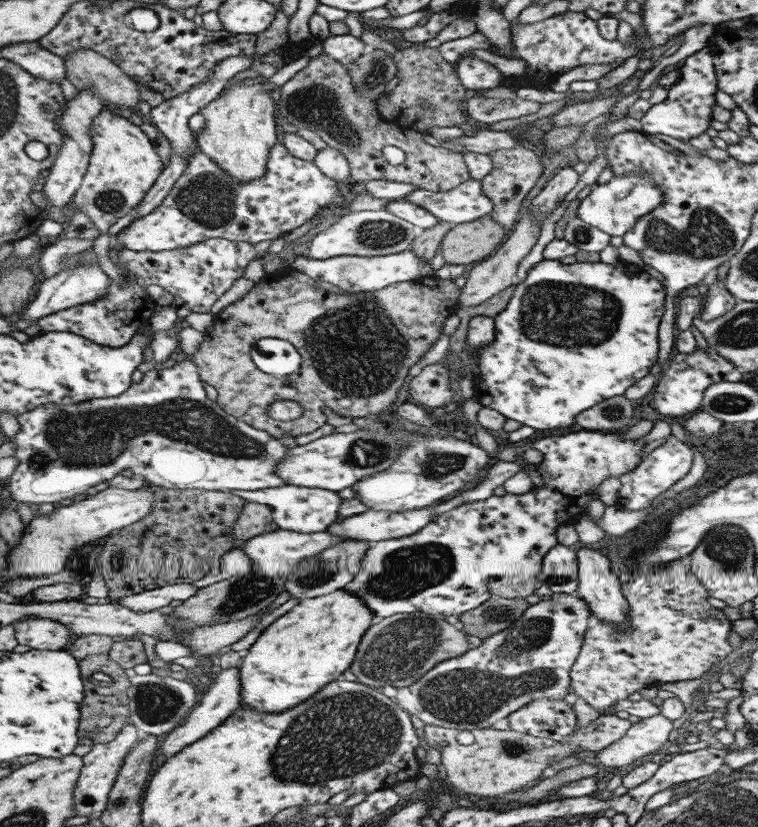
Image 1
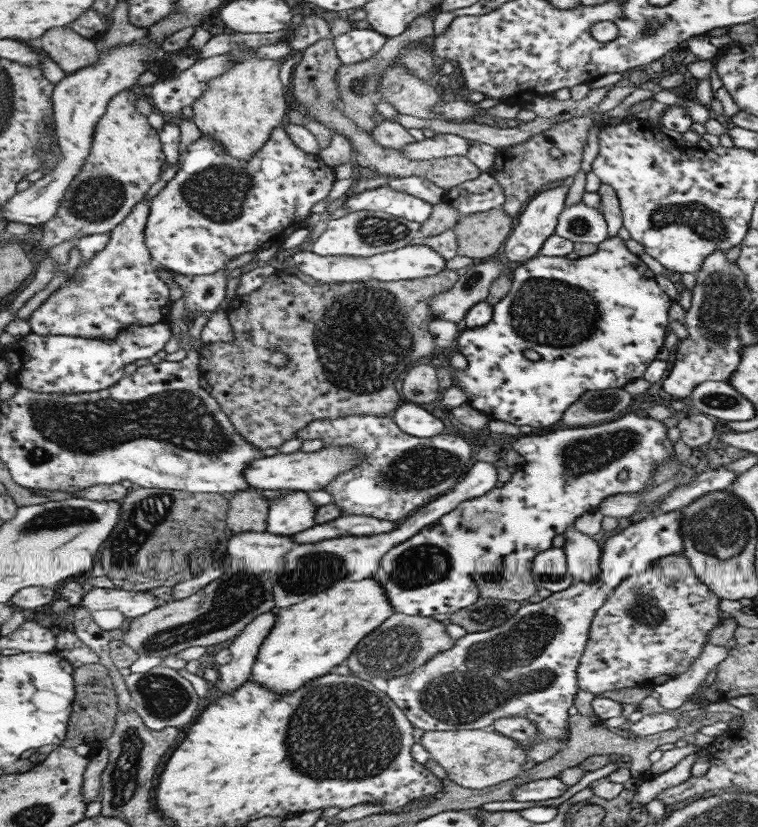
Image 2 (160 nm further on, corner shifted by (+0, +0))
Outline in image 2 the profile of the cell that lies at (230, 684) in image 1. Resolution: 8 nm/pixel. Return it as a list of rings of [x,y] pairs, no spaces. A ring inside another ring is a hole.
[[[269,611],[257,616],[250,622],[239,636],[230,642],[233,660],[227,665],[220,666],[218,673],[221,683],[217,687],[217,698],[226,694],[233,694],[240,686],[243,686],[252,678],[253,665],[259,656],[261,645],[266,636],[271,634],[272,628],[277,622],[278,614]]]

